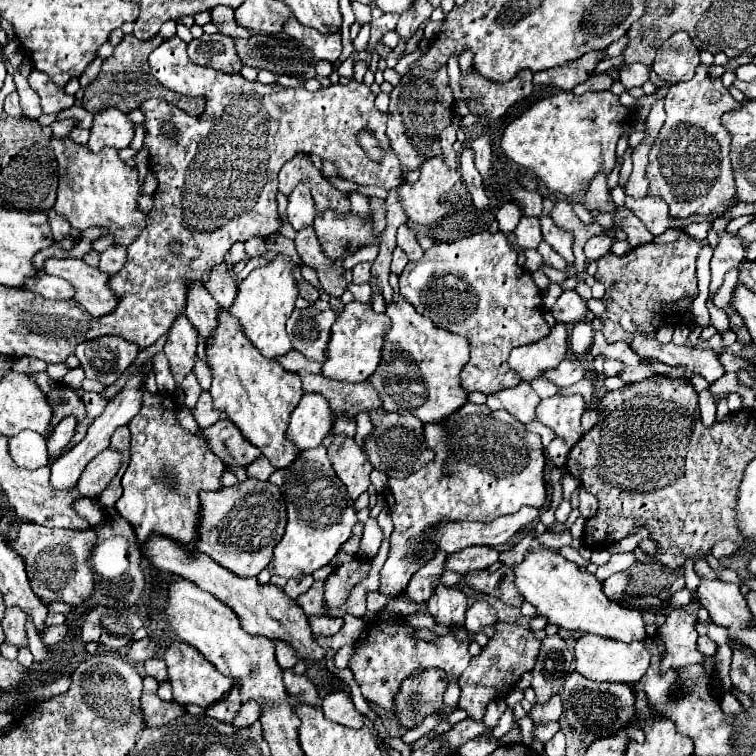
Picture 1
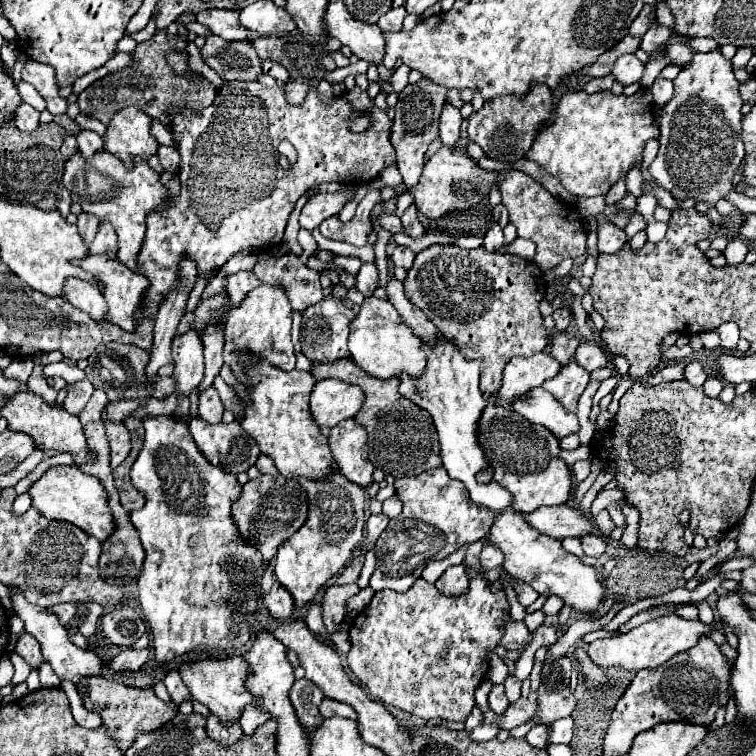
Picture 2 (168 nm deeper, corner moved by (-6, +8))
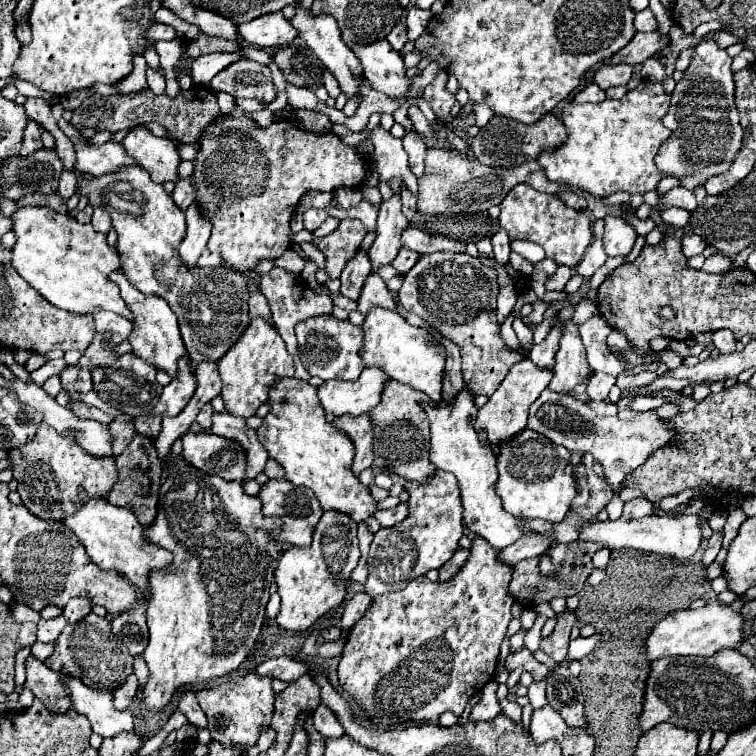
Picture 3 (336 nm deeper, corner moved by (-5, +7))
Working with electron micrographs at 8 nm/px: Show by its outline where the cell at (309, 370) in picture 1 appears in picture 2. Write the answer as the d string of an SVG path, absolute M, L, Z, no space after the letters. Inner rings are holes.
M335 360L335 364L313 364L313 376L317 380L337 378L365 388L365 404L355 420L367 430L369 460L375 468L383 470L383 474L391 474L395 478L417 476L425 470L441 466L437 430L433 428L433 420L429 412L399 394L399 378L379 380L375 376L369 376L367 372L361 372L361 368L353 364L353 360Z

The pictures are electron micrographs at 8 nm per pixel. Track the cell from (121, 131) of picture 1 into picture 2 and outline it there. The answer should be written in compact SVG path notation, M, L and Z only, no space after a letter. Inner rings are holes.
M133 106L123 108L115 114L107 126L103 142L105 148L111 154L119 156L129 168L137 158L149 160L159 150L159 142L151 134L151 118Z

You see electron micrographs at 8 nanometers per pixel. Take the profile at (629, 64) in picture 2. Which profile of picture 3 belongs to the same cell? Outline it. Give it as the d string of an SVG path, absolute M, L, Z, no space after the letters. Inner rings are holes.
M604 65L596 71L594 81L600 85L600 89L610 89L618 85L626 85L634 73L632 65Z

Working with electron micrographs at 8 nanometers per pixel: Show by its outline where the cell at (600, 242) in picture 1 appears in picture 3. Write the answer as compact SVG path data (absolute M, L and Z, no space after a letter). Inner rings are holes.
M614 215L604 217L604 225L606 225L606 231L604 231L602 243L604 243L608 257L628 255L638 237L632 225L628 225L622 217L614 217Z

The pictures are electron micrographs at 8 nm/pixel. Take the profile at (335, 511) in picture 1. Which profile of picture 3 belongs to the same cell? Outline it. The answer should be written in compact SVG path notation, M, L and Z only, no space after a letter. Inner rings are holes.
M324 511L320 517L314 539L308 549L290 547L280 557L280 563L274 571L278 585L278 595L282 597L282 607L276 617L276 623L290 631L310 629L320 617L336 611L346 601L346 589L350 587L350 573L358 563L360 549L356 539L358 523L352 521L348 513Z

